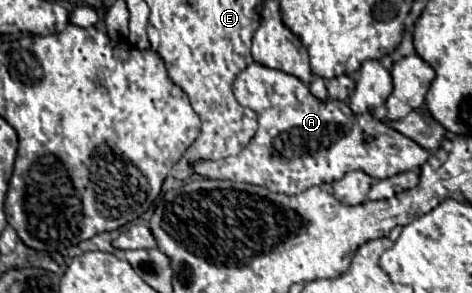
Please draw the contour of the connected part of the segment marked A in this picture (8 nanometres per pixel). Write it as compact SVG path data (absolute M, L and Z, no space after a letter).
M257 62L249 64L243 72L237 74L237 78L233 82L233 94L241 106L257 112L259 128L257 128L255 136L251 138L251 142L237 156L221 158L215 162L197 160L191 164L193 172L197 172L199 176L209 178L209 180L247 182L247 184L269 188L271 192L299 194L311 186L331 184L335 180L341 180L347 172L353 172L353 170L361 170L375 180L391 178L405 170L419 170L429 158L429 152L425 148L421 148L407 136L393 130L387 122L381 122L379 118L375 118L373 112L365 112L365 114L357 116L355 112L351 112L351 108L345 100L329 100L329 98L317 100L309 92L309 86L303 84L299 78L285 74L281 70L271 70Z

